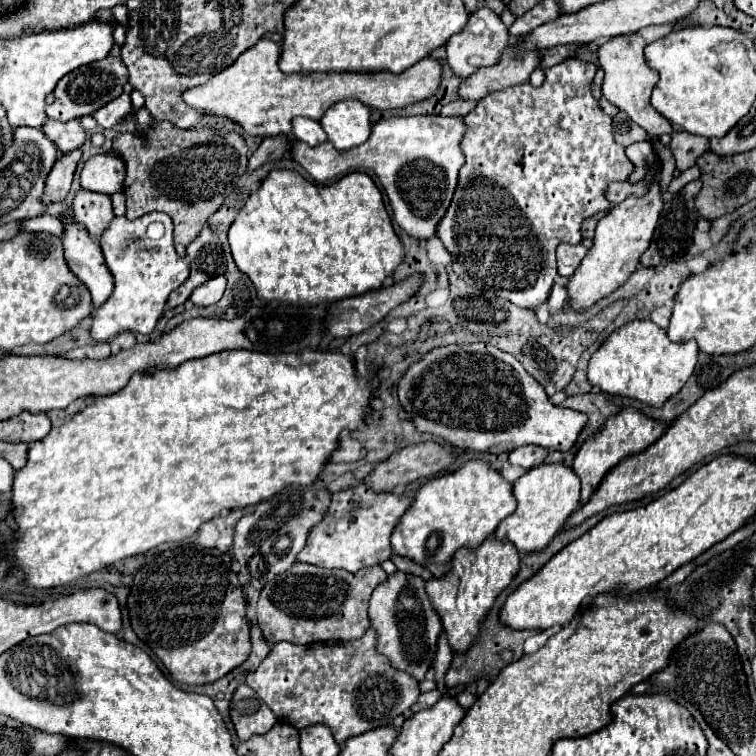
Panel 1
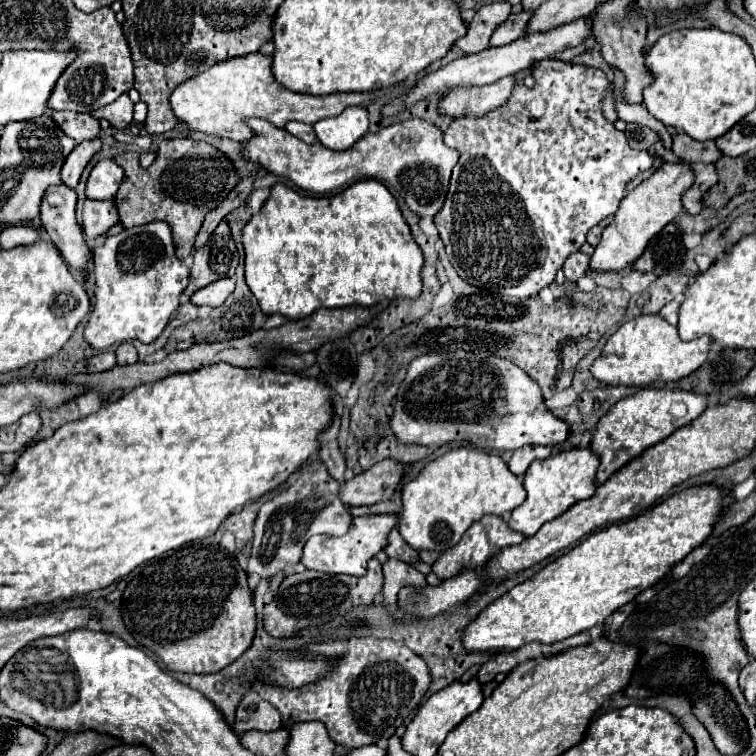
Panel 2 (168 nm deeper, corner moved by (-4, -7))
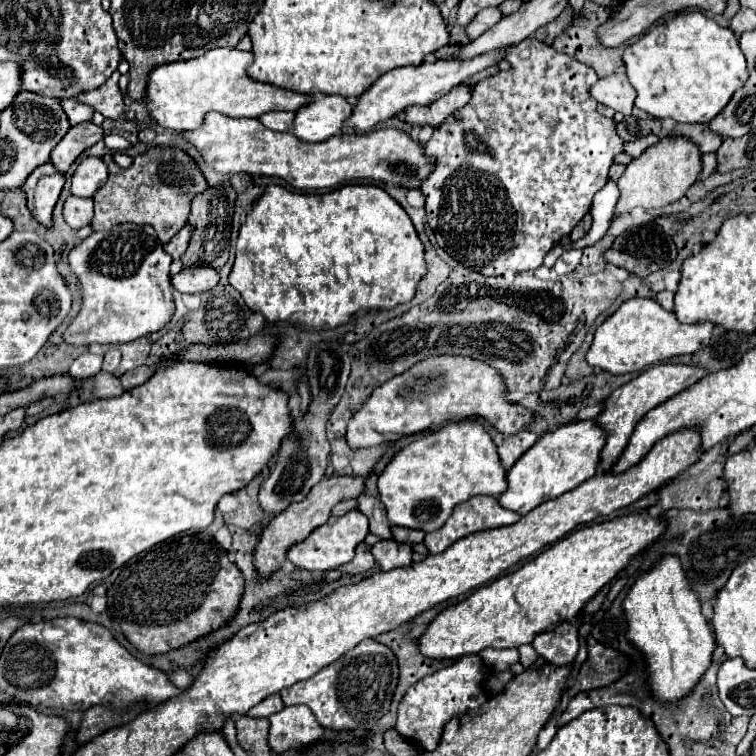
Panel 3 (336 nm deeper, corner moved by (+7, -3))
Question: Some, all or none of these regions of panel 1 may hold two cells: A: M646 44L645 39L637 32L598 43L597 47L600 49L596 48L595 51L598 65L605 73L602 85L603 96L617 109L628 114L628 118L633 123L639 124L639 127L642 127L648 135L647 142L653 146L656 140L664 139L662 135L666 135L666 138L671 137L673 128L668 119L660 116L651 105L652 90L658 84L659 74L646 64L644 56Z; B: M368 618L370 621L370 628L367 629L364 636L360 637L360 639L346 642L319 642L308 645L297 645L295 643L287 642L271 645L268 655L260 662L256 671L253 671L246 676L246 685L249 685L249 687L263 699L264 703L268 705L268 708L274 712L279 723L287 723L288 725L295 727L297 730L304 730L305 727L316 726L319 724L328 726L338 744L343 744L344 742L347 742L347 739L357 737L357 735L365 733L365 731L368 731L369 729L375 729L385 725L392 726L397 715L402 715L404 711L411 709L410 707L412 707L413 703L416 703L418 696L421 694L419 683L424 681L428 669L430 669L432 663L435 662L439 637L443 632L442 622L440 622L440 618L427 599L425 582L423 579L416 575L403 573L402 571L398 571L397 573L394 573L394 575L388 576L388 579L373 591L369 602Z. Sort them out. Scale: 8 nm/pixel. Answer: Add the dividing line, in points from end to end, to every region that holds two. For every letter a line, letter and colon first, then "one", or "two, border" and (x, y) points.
A: one
B: two, border (370, 628), (375, 634), (375, 650), (384, 656), (394, 669), (406, 673), (419, 682)

